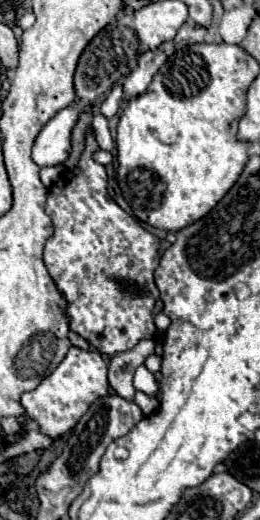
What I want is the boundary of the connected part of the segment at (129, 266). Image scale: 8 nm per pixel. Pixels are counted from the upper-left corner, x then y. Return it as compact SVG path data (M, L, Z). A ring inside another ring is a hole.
M88 134L86 150L82 152L78 166L60 176L50 188L46 214L52 218L54 236L46 242L44 264L68 302L70 328L84 336L94 348L98 348L100 354L110 358L114 354L132 350L144 338L154 338L156 326L152 310L156 306L156 300L160 298L160 292L154 284L154 270L160 262L160 240L152 232L148 232L138 218L126 214L110 198L106 170L92 158L96 150L96 138Z

